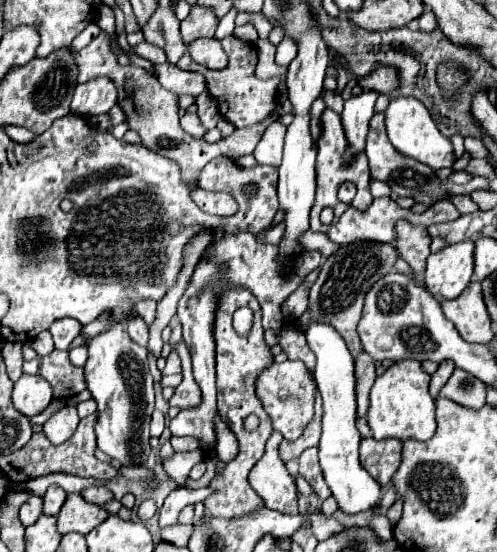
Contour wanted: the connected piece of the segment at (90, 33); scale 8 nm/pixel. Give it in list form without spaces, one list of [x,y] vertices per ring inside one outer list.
[[[92,22],[92,26],[88,26],[88,28],[86,28],[86,30],[84,30],[84,32],[82,32],[82,34],[80,34],[72,44],[70,44],[70,46],[72,46],[72,50],[76,50],[76,52],[78,52],[78,50],[82,50],[84,46],[88,46],[88,44],[98,36],[98,32],[100,32],[98,24],[96,24],[96,22]]]

